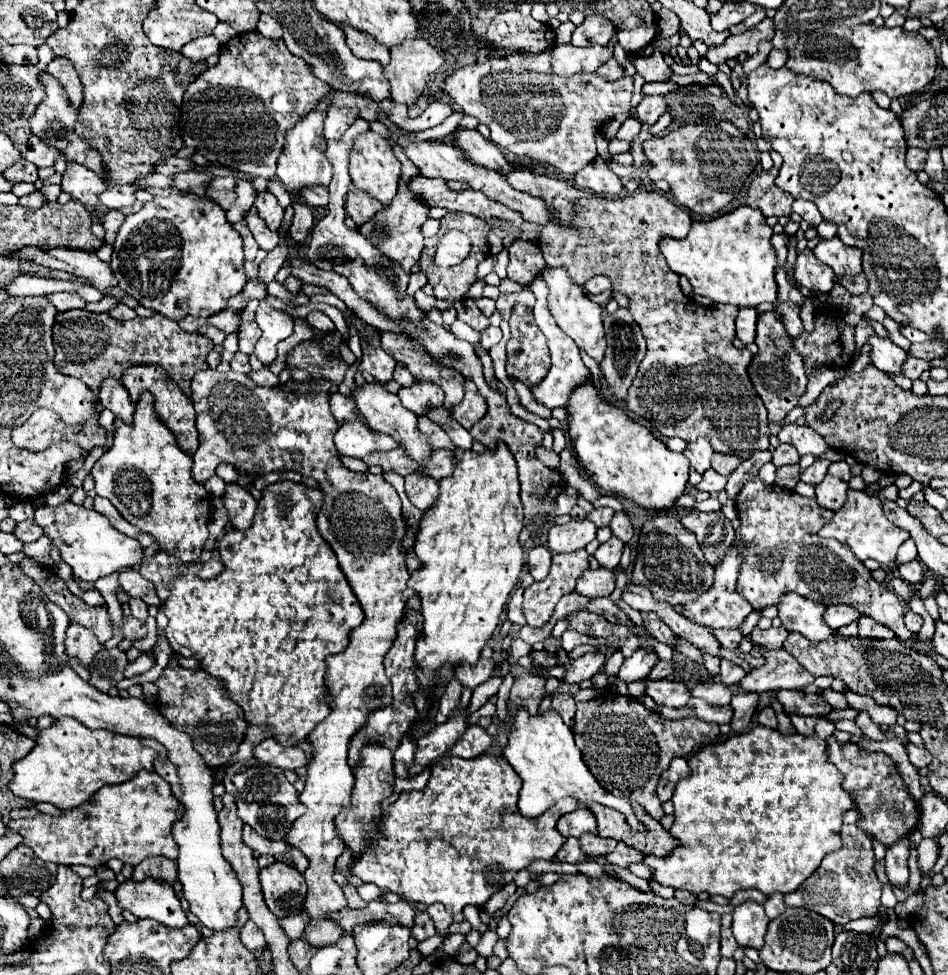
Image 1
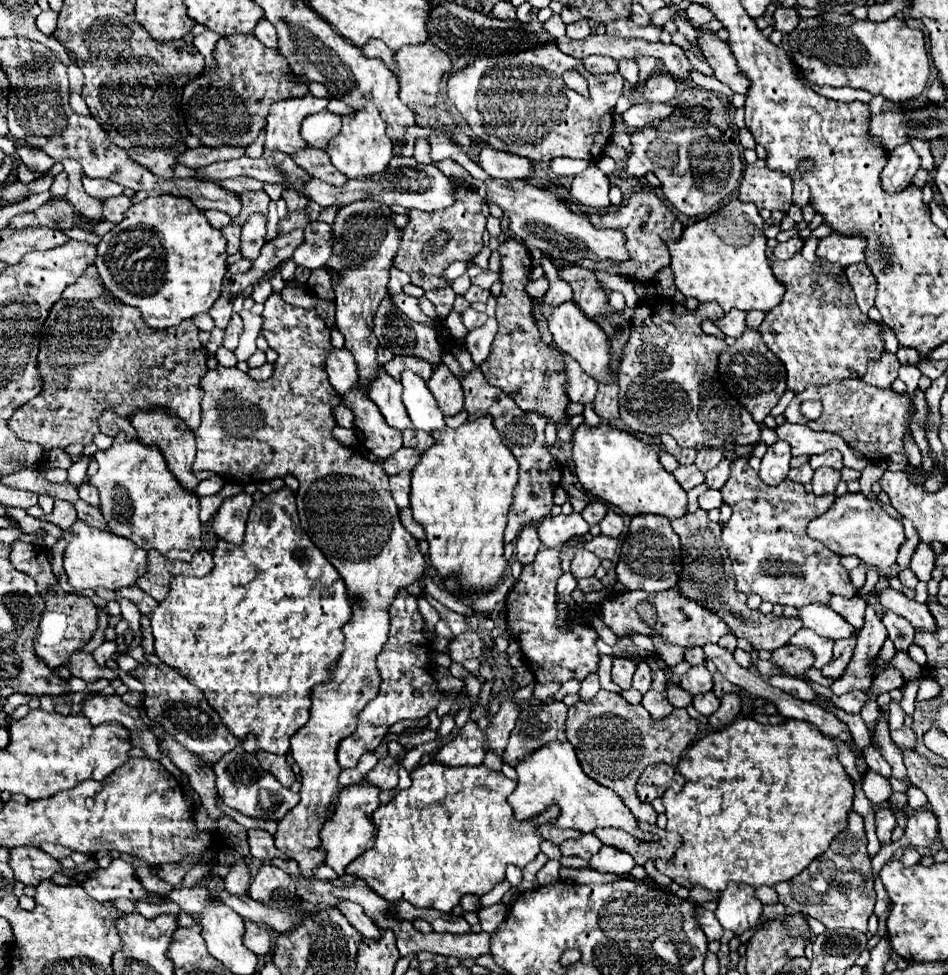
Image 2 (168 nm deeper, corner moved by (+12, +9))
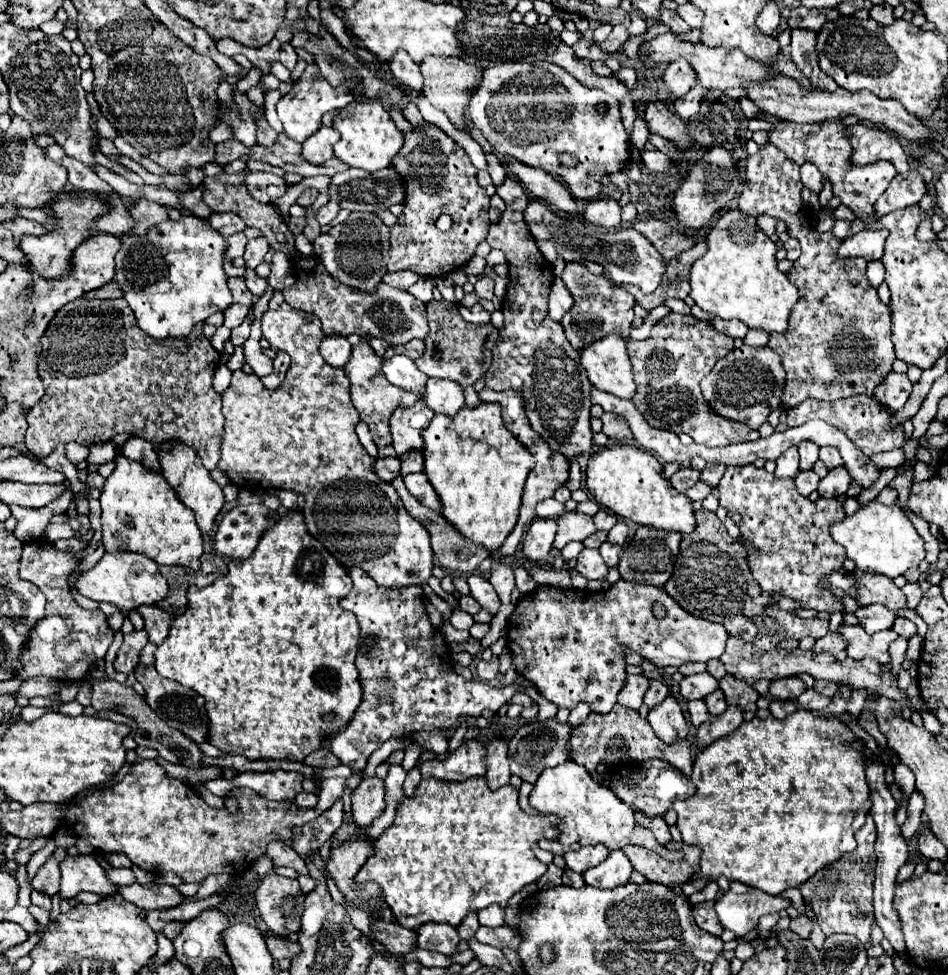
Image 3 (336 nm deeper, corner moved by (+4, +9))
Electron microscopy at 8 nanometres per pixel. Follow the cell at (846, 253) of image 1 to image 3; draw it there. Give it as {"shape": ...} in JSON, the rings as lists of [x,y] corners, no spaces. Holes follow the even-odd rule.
{"shape":[[[860,231],[856,235],[848,235],[842,239],[842,245],[838,249],[838,255],[842,259],[846,257],[862,257],[866,261],[876,261],[884,253],[884,241],[888,237],[888,231]]]}

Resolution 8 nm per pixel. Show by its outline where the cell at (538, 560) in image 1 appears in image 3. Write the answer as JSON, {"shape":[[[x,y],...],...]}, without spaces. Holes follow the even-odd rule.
{"shape":[[[554,519],[532,521],[532,525],[526,531],[524,541],[522,541],[522,551],[524,551],[526,559],[536,561],[536,563],[544,563],[550,555],[554,535],[556,535],[556,521]]]}

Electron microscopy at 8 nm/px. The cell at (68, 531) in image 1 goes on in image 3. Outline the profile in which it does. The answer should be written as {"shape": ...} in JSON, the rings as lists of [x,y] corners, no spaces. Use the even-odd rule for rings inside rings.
{"shape":[[[104,551],[100,561],[90,571],[84,571],[78,577],[76,589],[80,595],[98,603],[100,601],[112,603],[120,609],[120,613],[128,615],[140,605],[156,605],[158,601],[162,601],[168,593],[168,581],[158,571],[158,565],[152,563],[152,559],[148,559],[148,555],[132,551],[114,551],[114,553]]]}

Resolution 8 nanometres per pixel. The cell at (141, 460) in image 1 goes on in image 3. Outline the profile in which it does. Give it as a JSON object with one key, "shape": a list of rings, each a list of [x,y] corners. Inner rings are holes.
{"shape":[[[116,455],[116,469],[106,479],[102,503],[102,543],[106,551],[136,551],[146,553],[156,563],[182,565],[200,569],[200,555],[204,553],[204,537],[196,517],[184,503],[178,501],[176,491],[168,485],[160,471],[148,471],[142,463]]]}

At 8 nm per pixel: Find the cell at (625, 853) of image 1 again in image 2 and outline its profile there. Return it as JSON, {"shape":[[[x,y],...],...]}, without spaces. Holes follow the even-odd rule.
{"shape":[[[604,845],[596,855],[592,855],[588,867],[598,873],[630,873],[634,859],[624,851],[616,851],[614,847]]]}

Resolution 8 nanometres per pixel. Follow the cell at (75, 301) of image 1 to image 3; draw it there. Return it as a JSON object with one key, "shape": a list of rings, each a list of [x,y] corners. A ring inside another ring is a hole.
{"shape":[[[116,281],[106,283],[104,287],[96,291],[88,291],[88,295],[84,295],[84,299],[118,299],[118,297],[122,297],[122,291]]]}

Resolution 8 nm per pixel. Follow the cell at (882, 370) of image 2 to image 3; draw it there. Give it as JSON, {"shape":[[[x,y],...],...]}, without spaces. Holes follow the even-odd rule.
{"shape":[[[890,371],[886,377],[884,377],[884,383],[880,383],[880,387],[876,387],[874,391],[874,397],[886,405],[888,409],[892,411],[898,411],[904,407],[904,403],[908,401],[908,395],[912,391],[912,383],[908,379],[906,373],[896,373],[896,371]]]}

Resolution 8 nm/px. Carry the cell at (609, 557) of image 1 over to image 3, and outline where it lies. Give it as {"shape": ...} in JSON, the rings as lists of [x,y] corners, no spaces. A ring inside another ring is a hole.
{"shape":[[[602,543],[602,547],[600,547],[600,555],[604,557],[604,563],[608,565],[608,567],[616,567],[618,565],[618,561],[620,561],[620,545],[614,545],[614,543]]]}

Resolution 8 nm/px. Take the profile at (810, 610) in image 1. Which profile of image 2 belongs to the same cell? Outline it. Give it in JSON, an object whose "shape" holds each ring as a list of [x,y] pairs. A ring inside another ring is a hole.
{"shape":[[[816,603],[808,607],[800,607],[800,621],[804,623],[806,629],[812,629],[820,637],[826,637],[832,641],[840,641],[858,633],[850,623],[846,623],[830,607],[816,605]]]}

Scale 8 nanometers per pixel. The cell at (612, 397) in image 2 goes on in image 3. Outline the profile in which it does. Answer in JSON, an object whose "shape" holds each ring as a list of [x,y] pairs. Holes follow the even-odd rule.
{"shape":[[[604,413],[602,415],[602,433],[606,433],[612,439],[624,441],[624,439],[632,439],[632,429],[628,427],[628,423],[624,423],[624,419],[620,419],[620,415],[612,415],[612,413]]]}

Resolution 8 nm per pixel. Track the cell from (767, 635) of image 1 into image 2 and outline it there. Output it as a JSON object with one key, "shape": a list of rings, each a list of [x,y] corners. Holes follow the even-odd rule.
{"shape":[[[698,509],[696,513],[688,513],[684,519],[678,519],[672,523],[674,533],[680,537],[680,557],[682,557],[682,573],[678,581],[680,595],[704,605],[708,611],[716,613],[722,621],[726,621],[728,629],[736,637],[744,637],[754,643],[758,651],[768,649],[774,651],[778,647],[784,647],[790,637],[802,627],[800,619],[790,617],[776,617],[776,615],[762,615],[760,611],[752,611],[746,605],[746,595],[734,589],[734,575],[732,575],[732,563],[728,559],[728,551],[720,539],[720,525],[708,519],[708,513]]]}

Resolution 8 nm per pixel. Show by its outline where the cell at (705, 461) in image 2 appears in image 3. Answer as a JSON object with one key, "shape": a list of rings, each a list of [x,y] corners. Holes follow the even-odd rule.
{"shape":[[[710,463],[710,465],[706,465],[706,469],[702,471],[700,481],[708,483],[710,487],[716,487],[718,481],[722,479],[722,475],[724,475],[724,469],[726,469],[726,467],[724,467],[722,463]]]}

